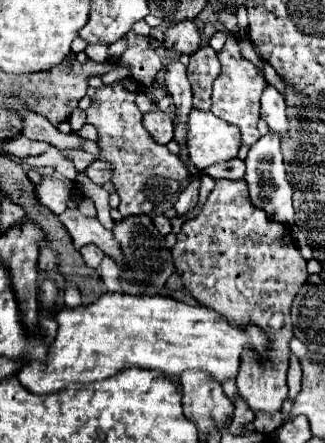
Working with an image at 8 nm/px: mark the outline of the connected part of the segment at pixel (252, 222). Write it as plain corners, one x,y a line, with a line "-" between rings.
217,179
197,219
183,223
171,253
189,297
213,307
231,323
245,325
255,321
269,333
273,347
269,347
271,359
265,359
265,367
275,367
277,371
263,371
257,363
257,355
249,351
237,375
237,391
253,413
279,413
287,399
285,375
291,355
289,341
295,337
291,301
309,277
305,269
307,261
293,243
289,229
251,203
245,179

